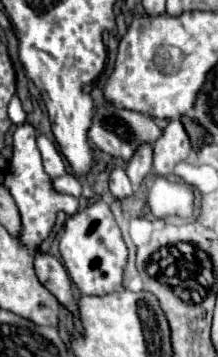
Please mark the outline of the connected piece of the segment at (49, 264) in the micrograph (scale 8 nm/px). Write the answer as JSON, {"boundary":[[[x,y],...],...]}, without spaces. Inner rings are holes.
{"boundary":[[[40,250],[34,252],[34,270],[38,274],[38,280],[64,304],[70,308],[70,312],[74,314],[74,324],[76,330],[80,330],[80,322],[78,322],[78,312],[76,312],[76,302],[72,298],[70,292],[70,278],[66,268],[62,266],[62,262],[58,258],[54,258],[52,254],[44,254]]]}

